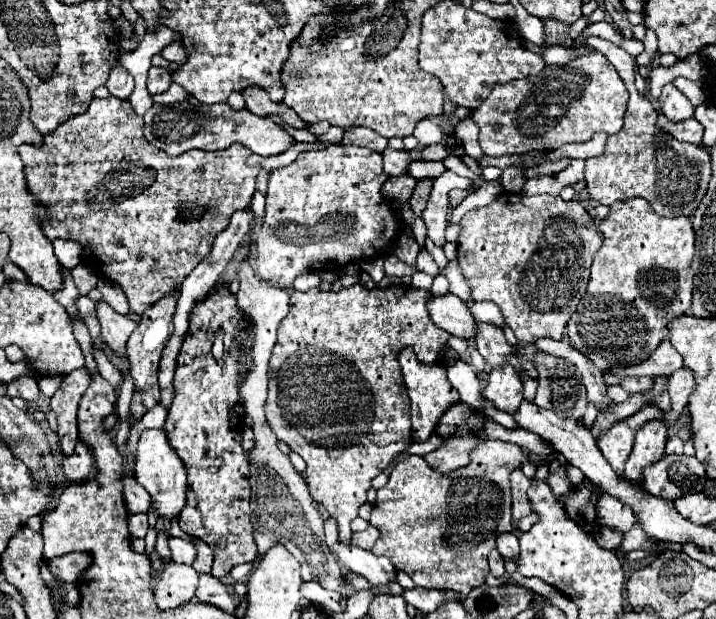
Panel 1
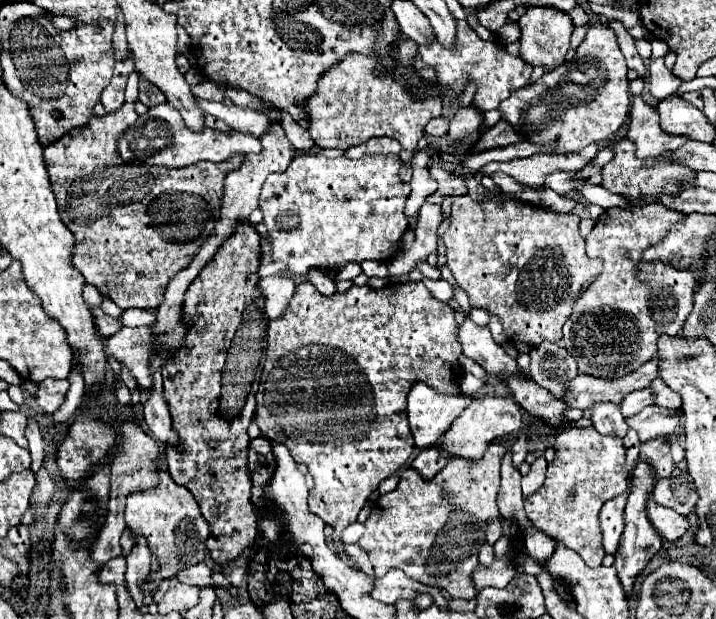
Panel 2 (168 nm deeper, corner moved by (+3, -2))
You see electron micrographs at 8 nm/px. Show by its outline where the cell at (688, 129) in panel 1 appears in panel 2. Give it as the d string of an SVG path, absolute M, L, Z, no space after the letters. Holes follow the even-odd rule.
M641 97L633 99L629 121L631 123L627 137L635 143L635 155L639 159L663 155L665 151L673 151L687 141L685 137L671 137L663 133L659 127L659 113L649 107Z

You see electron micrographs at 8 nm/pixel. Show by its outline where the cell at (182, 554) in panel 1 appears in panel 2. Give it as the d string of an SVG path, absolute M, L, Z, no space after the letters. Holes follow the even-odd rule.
M199 563L199 565L191 565L191 567L185 567L181 573L179 573L179 581L181 583L187 583L187 585L195 585L195 587L219 587L215 581L213 581L213 571L205 565L205 563Z

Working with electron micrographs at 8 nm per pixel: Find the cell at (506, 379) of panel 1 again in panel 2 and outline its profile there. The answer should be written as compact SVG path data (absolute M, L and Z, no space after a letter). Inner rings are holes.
M485 397L485 399L473 399L471 405L453 421L449 431L439 439L437 447L441 449L441 455L447 459L469 459L479 461L491 441L503 437L505 433L517 433L523 425L523 411L517 407L515 399L511 397Z

